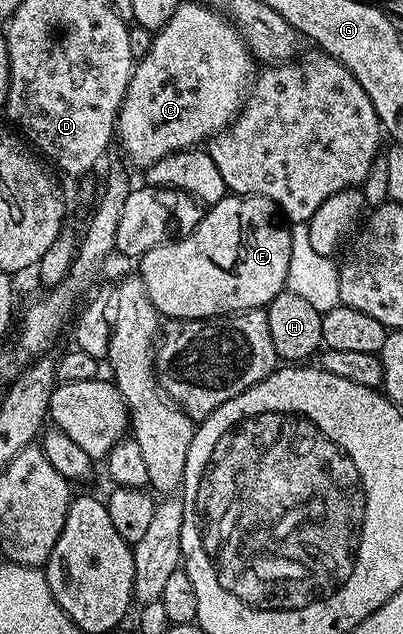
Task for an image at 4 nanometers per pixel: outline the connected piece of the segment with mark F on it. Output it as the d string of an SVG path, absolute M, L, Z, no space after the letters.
M226 195L222 201L208 206L201 221L188 237L151 247L139 259L139 276L145 294L165 319L203 321L207 317L227 317L247 309L265 309L285 289L287 263L291 263L291 232L273 202L266 197Z

